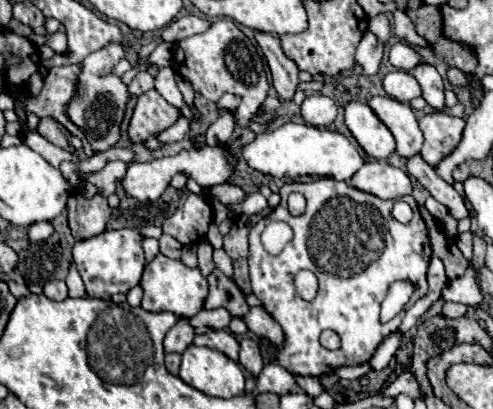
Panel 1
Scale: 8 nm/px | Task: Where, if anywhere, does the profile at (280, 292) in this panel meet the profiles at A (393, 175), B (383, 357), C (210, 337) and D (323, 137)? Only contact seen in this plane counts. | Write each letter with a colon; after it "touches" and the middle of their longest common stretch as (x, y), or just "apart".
A: touches (370, 193)
B: touches (379, 344)
C: apart
D: touches (333, 178)

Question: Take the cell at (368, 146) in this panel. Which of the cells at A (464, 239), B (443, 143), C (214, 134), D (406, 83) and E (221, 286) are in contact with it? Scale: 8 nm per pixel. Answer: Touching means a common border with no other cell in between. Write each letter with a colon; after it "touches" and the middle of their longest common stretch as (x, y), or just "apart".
A: apart
B: apart
C: apart
D: apart
E: apart

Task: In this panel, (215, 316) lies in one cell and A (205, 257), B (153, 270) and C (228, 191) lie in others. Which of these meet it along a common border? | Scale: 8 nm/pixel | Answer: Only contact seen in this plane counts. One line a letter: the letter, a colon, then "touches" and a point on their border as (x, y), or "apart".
A: apart
B: touches (196, 313)
C: apart

